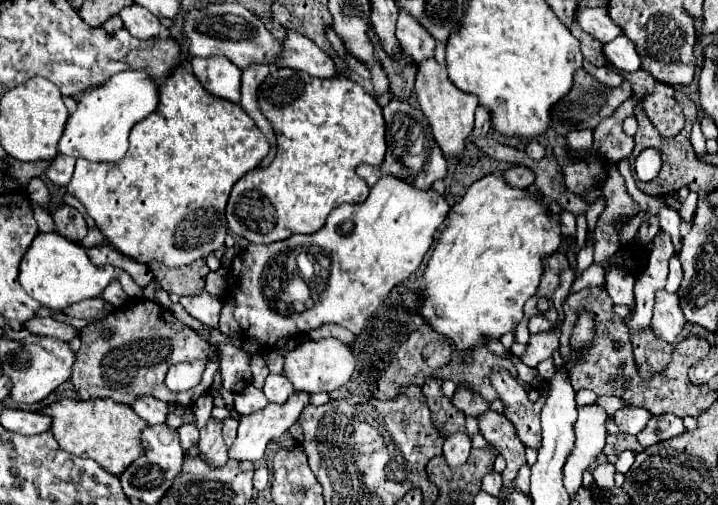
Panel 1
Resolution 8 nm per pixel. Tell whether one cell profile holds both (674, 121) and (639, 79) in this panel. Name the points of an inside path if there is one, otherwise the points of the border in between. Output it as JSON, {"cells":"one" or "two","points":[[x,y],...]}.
{"cells":"two","points":[[639,98],[645,97],[648,93],[651,93],[654,90],[655,80]]}

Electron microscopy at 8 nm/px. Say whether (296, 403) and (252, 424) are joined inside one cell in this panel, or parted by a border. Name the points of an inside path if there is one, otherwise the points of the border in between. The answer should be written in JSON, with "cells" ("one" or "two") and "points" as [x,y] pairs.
{"cells":"one","points":[[283,423]]}

